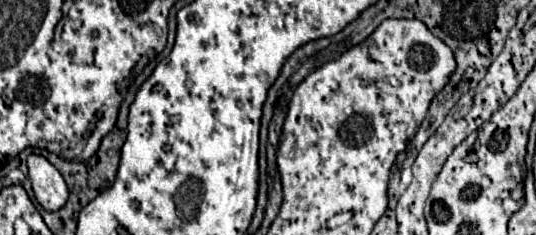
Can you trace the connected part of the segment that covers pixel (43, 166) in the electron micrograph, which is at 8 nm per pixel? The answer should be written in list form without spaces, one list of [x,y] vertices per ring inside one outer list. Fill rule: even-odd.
[[[31,154],[27,158],[27,166],[29,166],[29,178],[33,184],[37,202],[49,212],[63,208],[63,204],[67,202],[69,190],[61,172],[47,158],[39,154]]]

